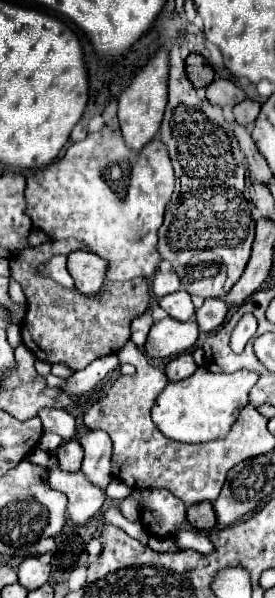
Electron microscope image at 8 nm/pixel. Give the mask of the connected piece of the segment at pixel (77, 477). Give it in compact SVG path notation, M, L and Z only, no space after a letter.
M55 468L49 472L49 484L69 498L67 512L75 524L89 522L105 502L105 492L89 482L83 472L63 472Z

